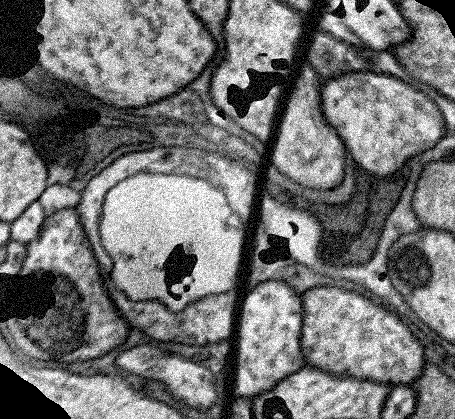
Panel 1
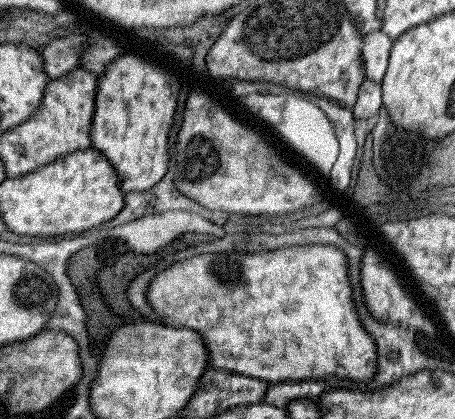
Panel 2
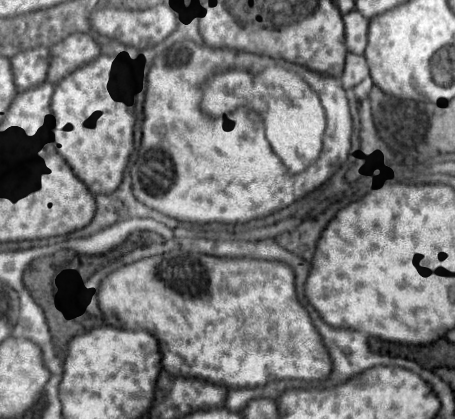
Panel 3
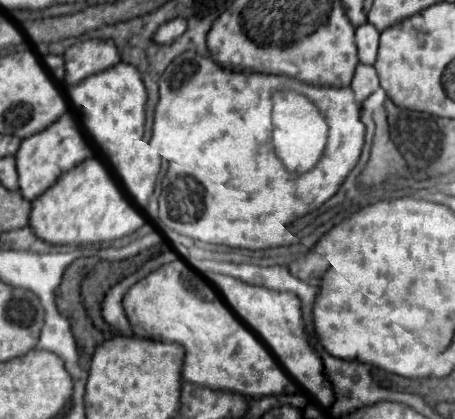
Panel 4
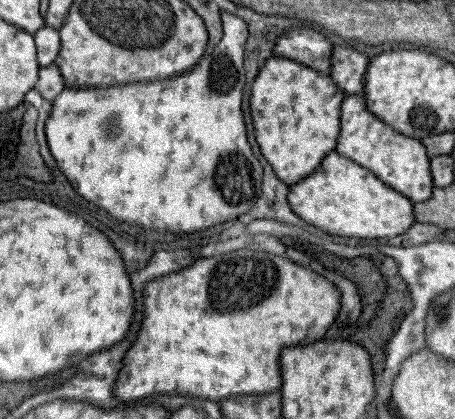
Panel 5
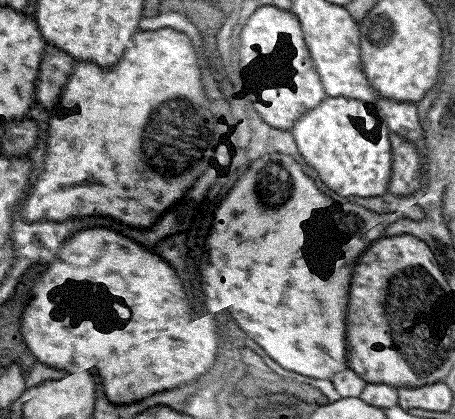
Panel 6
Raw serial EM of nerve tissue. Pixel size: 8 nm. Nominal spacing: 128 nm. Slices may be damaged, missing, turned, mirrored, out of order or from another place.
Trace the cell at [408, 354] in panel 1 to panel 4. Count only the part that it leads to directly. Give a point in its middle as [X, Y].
[101, 199]

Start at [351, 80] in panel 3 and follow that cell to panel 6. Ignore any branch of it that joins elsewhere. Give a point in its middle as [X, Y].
[347, 384]

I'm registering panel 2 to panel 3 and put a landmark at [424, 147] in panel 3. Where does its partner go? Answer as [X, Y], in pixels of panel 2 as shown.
[426, 183]

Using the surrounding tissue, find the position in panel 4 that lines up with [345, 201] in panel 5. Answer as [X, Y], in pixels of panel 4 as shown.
[109, 202]

